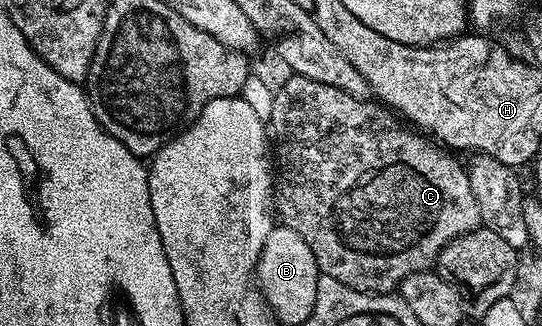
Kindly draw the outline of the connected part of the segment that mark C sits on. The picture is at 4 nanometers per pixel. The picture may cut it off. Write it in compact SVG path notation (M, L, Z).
M294 74L288 75L288 77L283 84L283 89L274 93L275 101L269 121L269 128L273 133L273 156L277 161L277 191L273 196L273 204L277 209L278 219L280 216L283 219L280 221L286 227L297 230L297 234L301 234L301 238L305 238L309 250L313 250L313 258L322 275L337 278L337 282L345 282L345 286L353 286L353 290L394 293L403 280L409 278L409 274L434 269L441 250L449 242L453 242L453 238L466 232L472 232L474 228L483 224L481 210L477 206L477 198L473 198L473 186L467 177L467 168L464 161L462 164L455 157L458 155L452 154L442 143L436 142L430 135L408 126L390 107L384 106L374 99L354 97L353 94L346 93L337 86L326 85L325 82L314 81L312 78Z

